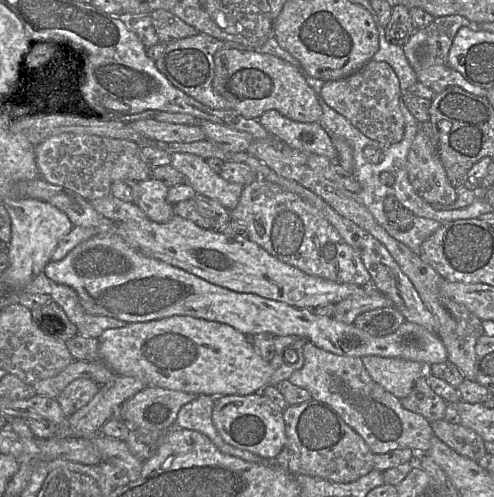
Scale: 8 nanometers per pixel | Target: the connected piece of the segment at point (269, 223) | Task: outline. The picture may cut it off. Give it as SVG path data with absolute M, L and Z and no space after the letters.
M257 178L244 187L238 205L230 211L231 219L248 229L248 238L265 249L277 259L298 268L306 274L338 283L364 286L371 281L371 275L364 266L359 253L345 243L338 231L327 221L322 213L296 194L280 186Z

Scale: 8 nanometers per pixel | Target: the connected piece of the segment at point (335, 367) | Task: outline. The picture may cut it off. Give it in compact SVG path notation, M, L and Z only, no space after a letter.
M296 335L275 336L275 351L283 354L297 342L303 348L304 364L288 380L308 390L312 399L334 409L341 419L363 438L374 454L409 448L417 455L425 454L429 450L435 436L430 422L422 415L404 408L397 397L374 382L360 357L334 354L315 346L309 339Z

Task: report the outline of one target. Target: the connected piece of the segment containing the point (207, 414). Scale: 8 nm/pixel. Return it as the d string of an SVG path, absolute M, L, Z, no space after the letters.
M198 395L193 401L183 405L178 412L175 427L198 431L206 435L225 454L248 462L273 465L273 460L263 459L252 452L236 448L223 440L212 420L215 399L216 397L210 395Z

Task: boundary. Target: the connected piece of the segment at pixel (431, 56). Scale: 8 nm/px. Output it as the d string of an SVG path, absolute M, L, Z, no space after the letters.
M447 15L436 17L426 27L416 28L409 40L402 46L404 54L415 72L433 65L447 63L448 52L457 31L464 27L470 27L471 21L461 15Z

